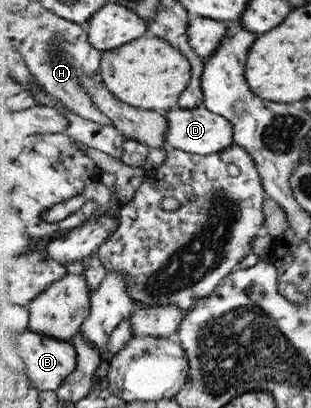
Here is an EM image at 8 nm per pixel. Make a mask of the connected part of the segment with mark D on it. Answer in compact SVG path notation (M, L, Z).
M206 105L192 109L170 110L165 113L170 121L170 127L166 134L167 146L183 149L190 153L198 153L198 155L212 155L212 153L220 153L237 144L234 122L222 114L214 113L214 110Z

